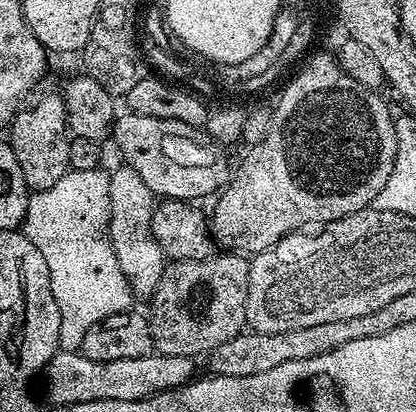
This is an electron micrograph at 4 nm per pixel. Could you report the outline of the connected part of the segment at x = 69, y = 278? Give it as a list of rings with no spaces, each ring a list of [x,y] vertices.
[[[70,169],[63,177],[59,177],[51,189],[32,192],[29,196],[27,213],[23,224],[23,233],[43,253],[43,261],[47,261],[47,273],[51,277],[51,293],[55,297],[55,305],[59,305],[59,341],[60,350],[80,352],[83,337],[91,325],[103,321],[112,315],[124,315],[135,302],[127,277],[123,277],[123,269],[119,269],[119,261],[115,257],[115,249],[109,240],[109,177],[101,169]]]

